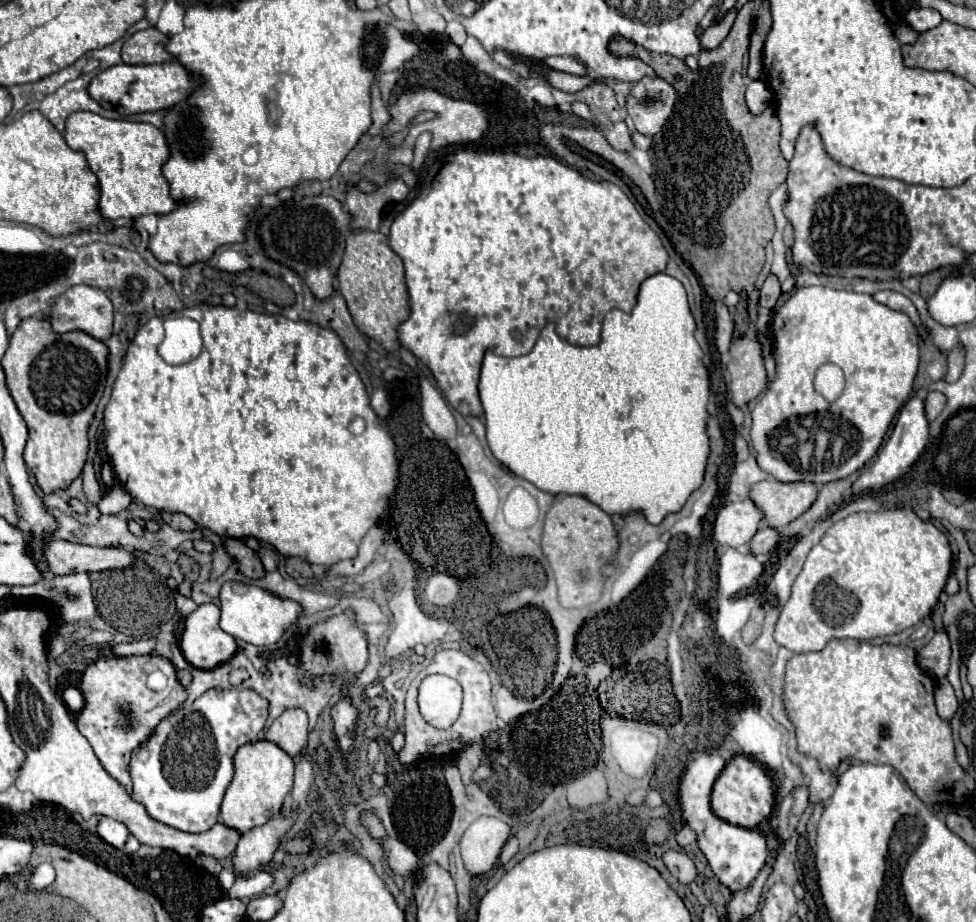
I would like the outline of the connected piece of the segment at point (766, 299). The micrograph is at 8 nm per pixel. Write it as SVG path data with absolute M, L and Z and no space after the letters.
M769 274L767 276L767 280L763 282L763 286L761 286L761 296L759 296L759 304L763 306L763 308L775 308L775 304L777 304L777 300L779 300L779 296L781 296L781 286L779 286L779 280L773 276L773 274Z

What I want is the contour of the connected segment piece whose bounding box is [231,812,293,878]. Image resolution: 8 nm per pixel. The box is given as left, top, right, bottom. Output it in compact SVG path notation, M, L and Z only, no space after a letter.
M281 812L279 816L271 818L271 822L267 822L261 828L253 828L245 834L241 834L237 850L231 858L235 876L253 876L257 874L263 864L267 864L273 858L273 852L277 850L281 836L291 828L293 820L285 818L285 812Z

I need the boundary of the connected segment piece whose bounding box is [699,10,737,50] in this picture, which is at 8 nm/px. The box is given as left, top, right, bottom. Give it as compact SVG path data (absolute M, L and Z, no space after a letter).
M735 10L727 12L725 18L723 18L719 24L709 26L709 28L701 34L701 38L699 38L701 50L713 50L713 48L717 48L717 46L723 42L723 38L729 34L729 30L731 30L731 26L733 26L733 22L735 22L735 14L737 14Z

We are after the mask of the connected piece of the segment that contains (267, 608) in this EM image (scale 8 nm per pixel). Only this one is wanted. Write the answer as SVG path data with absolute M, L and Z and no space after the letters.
M227 582L221 588L221 628L231 634L233 638L239 638L243 642L255 644L255 646L269 646L275 644L283 632L299 618L301 606L293 600L281 600L273 596L271 592L265 592L263 588L255 584L243 584L243 582Z

